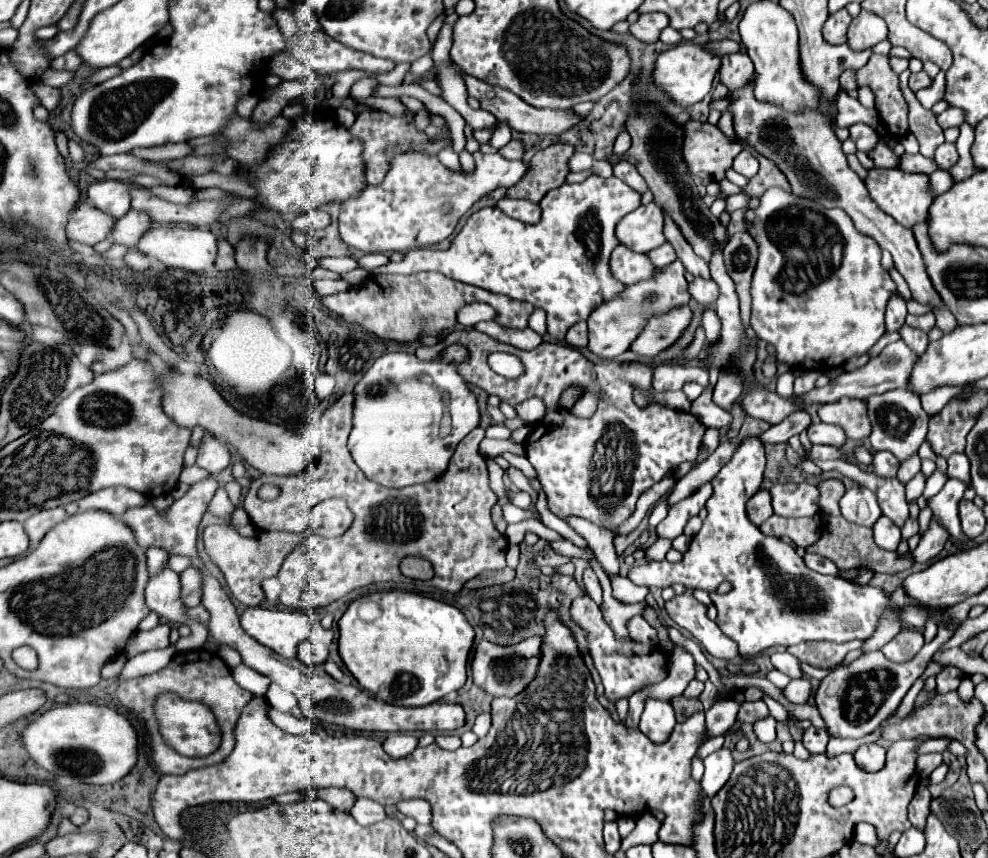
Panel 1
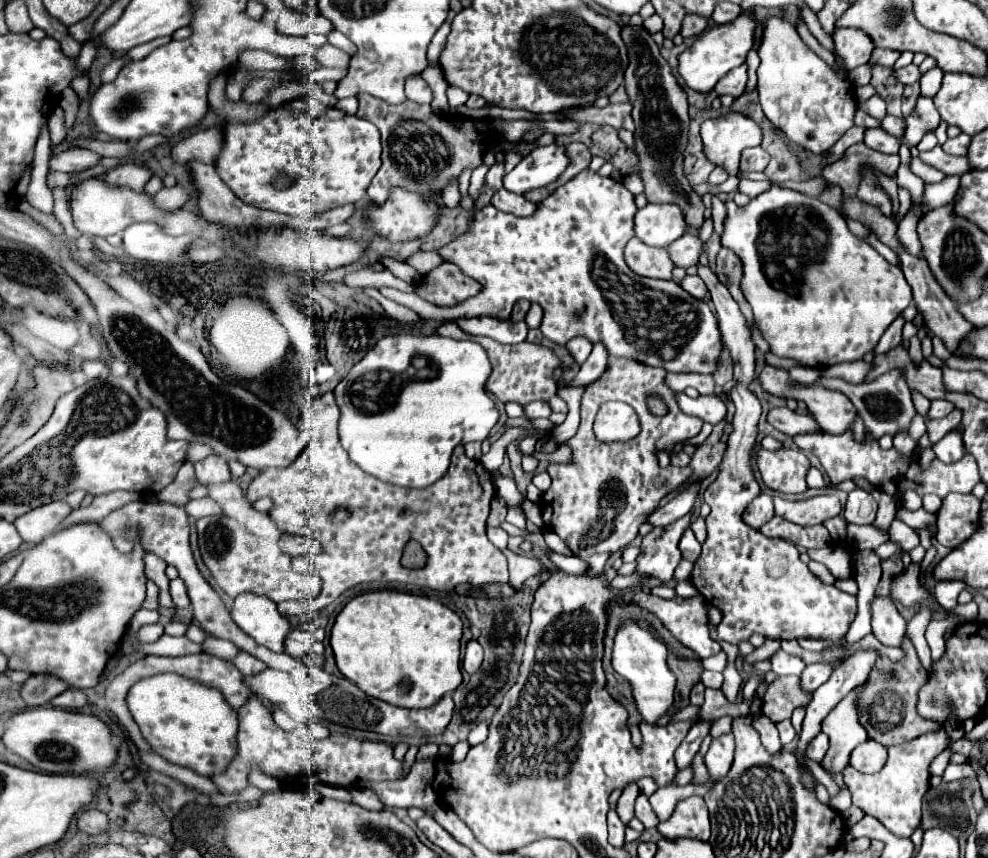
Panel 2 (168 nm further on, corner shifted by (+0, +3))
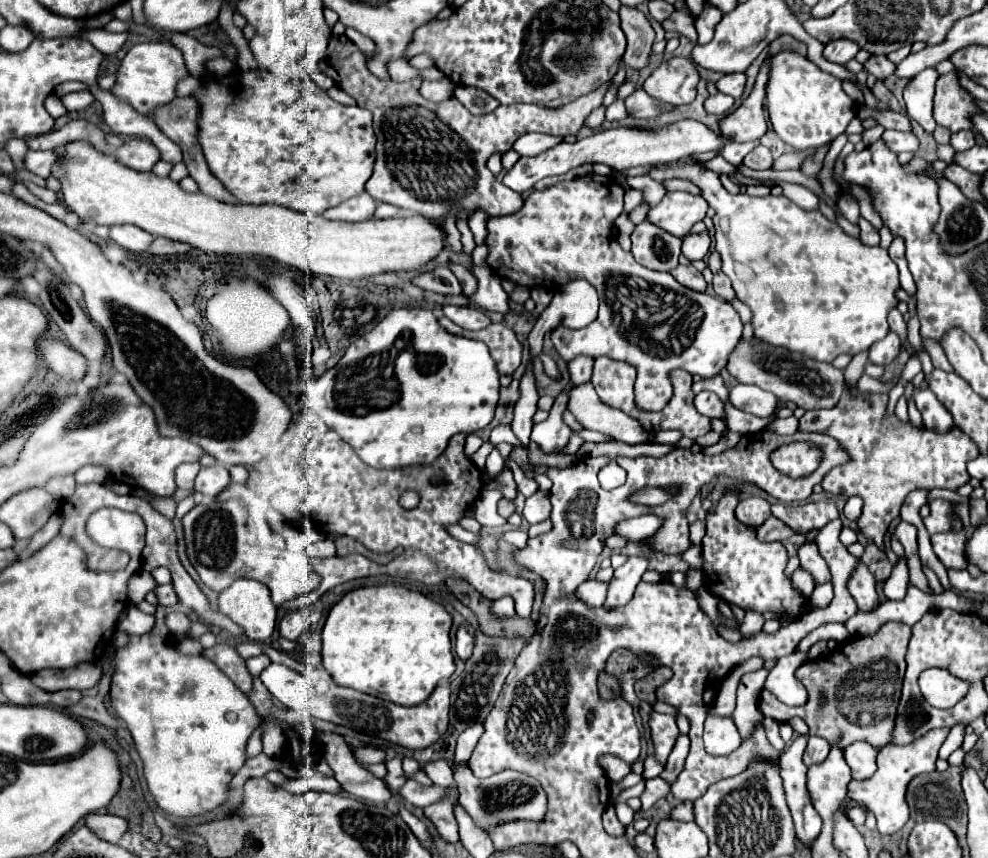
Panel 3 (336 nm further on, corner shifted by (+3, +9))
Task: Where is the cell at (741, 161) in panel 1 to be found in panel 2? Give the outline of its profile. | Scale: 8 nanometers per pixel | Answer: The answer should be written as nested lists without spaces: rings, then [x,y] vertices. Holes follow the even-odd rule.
[[[762,147],[744,149],[740,157],[740,171],[764,171],[770,161],[770,155]]]

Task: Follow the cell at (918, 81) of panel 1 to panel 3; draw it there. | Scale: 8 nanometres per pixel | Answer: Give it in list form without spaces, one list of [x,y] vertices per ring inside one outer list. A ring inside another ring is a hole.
[[[879,55],[879,57],[869,57],[865,63],[863,63],[863,67],[871,73],[871,75],[875,75],[877,79],[885,79],[885,77],[889,77],[889,75],[893,75],[895,73],[895,63],[891,63],[887,57],[883,57],[883,55]]]

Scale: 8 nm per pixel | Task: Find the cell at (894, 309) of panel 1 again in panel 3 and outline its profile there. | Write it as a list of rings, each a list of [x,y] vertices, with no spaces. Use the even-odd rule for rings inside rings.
[[[889,333],[885,339],[871,345],[869,361],[887,367],[889,363],[893,363],[893,359],[897,359],[899,349],[901,349],[901,339],[897,339],[897,333]]]

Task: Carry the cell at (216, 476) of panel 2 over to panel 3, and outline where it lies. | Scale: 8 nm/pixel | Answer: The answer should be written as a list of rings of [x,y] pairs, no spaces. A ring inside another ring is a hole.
[[[213,465],[213,467],[205,467],[199,471],[195,479],[195,491],[201,491],[205,497],[213,499],[221,491],[225,491],[229,483],[231,483],[231,477],[225,465]]]

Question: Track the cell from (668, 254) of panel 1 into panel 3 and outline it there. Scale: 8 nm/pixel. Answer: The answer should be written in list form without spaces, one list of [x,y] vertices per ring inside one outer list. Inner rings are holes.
[[[697,233],[697,235],[687,235],[683,239],[683,255],[689,259],[689,261],[695,261],[695,259],[705,259],[705,255],[709,253],[709,245],[711,245],[711,239],[709,239],[709,233]]]

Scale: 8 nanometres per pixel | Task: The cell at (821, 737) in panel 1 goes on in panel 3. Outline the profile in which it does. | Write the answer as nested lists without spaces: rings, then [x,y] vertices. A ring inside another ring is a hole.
[[[809,737],[805,753],[803,753],[803,763],[807,767],[811,767],[817,763],[823,763],[827,759],[827,755],[829,755],[829,743],[821,737]]]

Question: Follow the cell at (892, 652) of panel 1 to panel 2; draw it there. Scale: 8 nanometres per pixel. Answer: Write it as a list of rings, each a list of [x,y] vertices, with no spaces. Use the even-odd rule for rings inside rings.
[[[876,597],[872,603],[872,633],[886,647],[902,647],[908,637],[904,617],[888,597]]]

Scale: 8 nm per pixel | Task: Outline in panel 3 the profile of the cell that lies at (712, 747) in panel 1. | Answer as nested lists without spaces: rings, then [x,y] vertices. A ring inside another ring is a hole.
[[[661,777],[647,779],[647,783],[645,783],[645,791],[643,791],[643,795],[639,797],[639,799],[643,801],[643,811],[647,811],[647,809],[657,801],[657,799],[665,797],[669,791],[671,791],[669,783],[663,781]]]

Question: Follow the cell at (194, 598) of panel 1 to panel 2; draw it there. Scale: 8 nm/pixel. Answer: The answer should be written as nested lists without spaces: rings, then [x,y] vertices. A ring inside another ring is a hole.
[[[178,577],[174,581],[170,581],[170,595],[172,595],[172,601],[176,603],[176,607],[190,607],[190,597],[188,597],[188,591],[186,591],[186,585],[184,581]]]

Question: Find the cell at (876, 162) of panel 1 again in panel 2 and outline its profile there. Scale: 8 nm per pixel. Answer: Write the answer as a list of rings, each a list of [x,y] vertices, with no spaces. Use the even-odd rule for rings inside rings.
[[[916,155],[910,157],[910,171],[912,171],[914,175],[922,177],[926,183],[936,183],[936,181],[942,181],[942,179],[944,179],[944,173],[940,173],[940,171],[936,171],[934,167],[922,163]]]

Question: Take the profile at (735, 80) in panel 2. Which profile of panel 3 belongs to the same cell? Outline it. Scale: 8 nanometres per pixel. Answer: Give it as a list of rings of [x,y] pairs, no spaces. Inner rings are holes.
[[[727,73],[725,77],[721,77],[717,81],[717,89],[725,95],[739,99],[743,95],[743,89],[745,89],[745,73]]]

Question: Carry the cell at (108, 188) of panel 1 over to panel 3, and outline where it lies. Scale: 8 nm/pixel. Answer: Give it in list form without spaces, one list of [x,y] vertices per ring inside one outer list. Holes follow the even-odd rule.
[[[143,139],[125,141],[117,149],[115,157],[117,157],[117,161],[121,161],[123,165],[127,165],[135,171],[151,171],[151,167],[161,159],[159,149],[151,141],[143,141]]]

